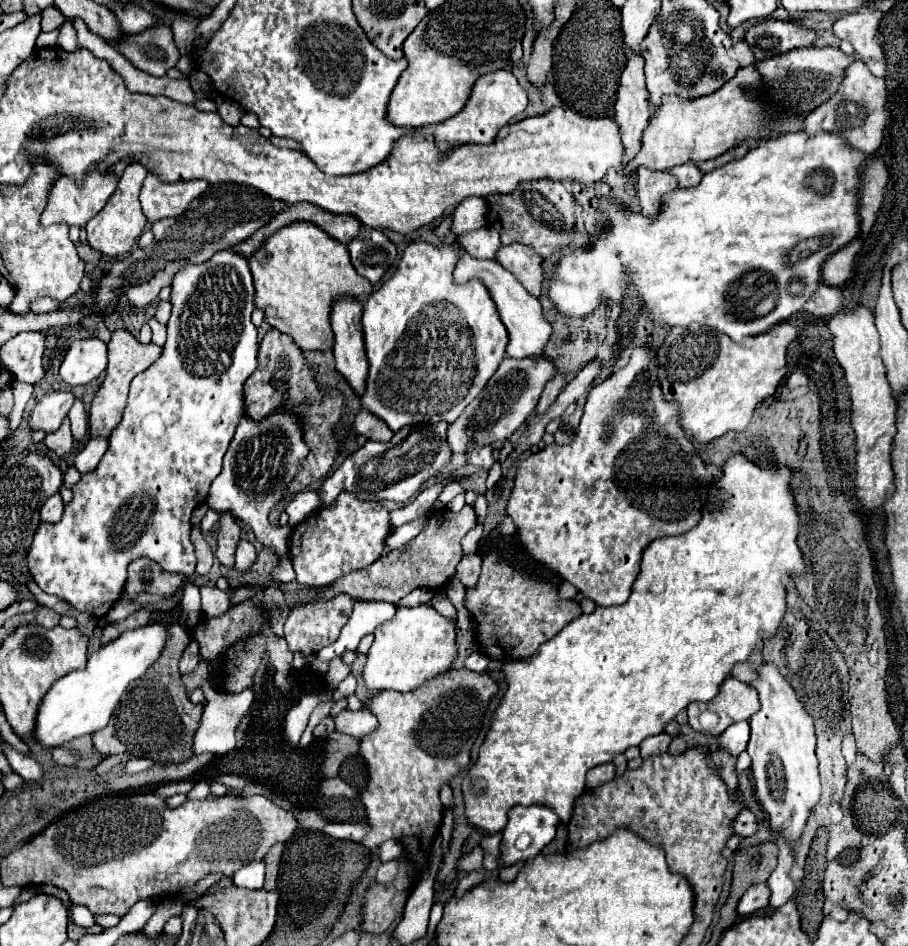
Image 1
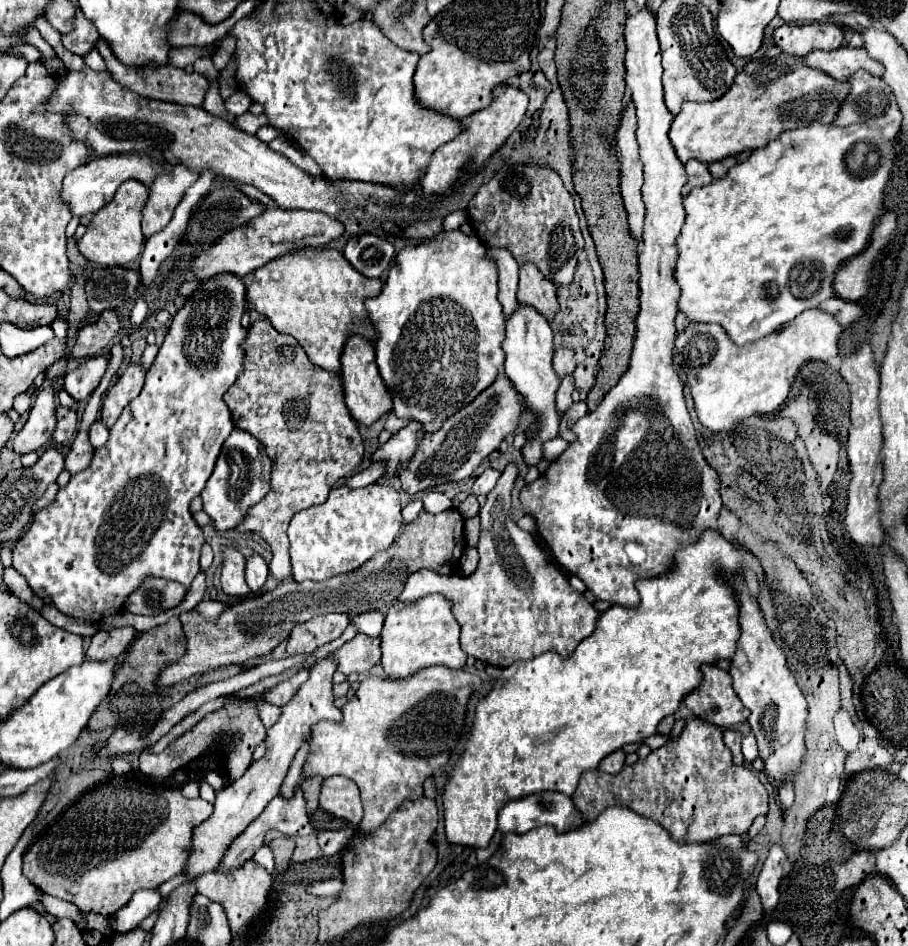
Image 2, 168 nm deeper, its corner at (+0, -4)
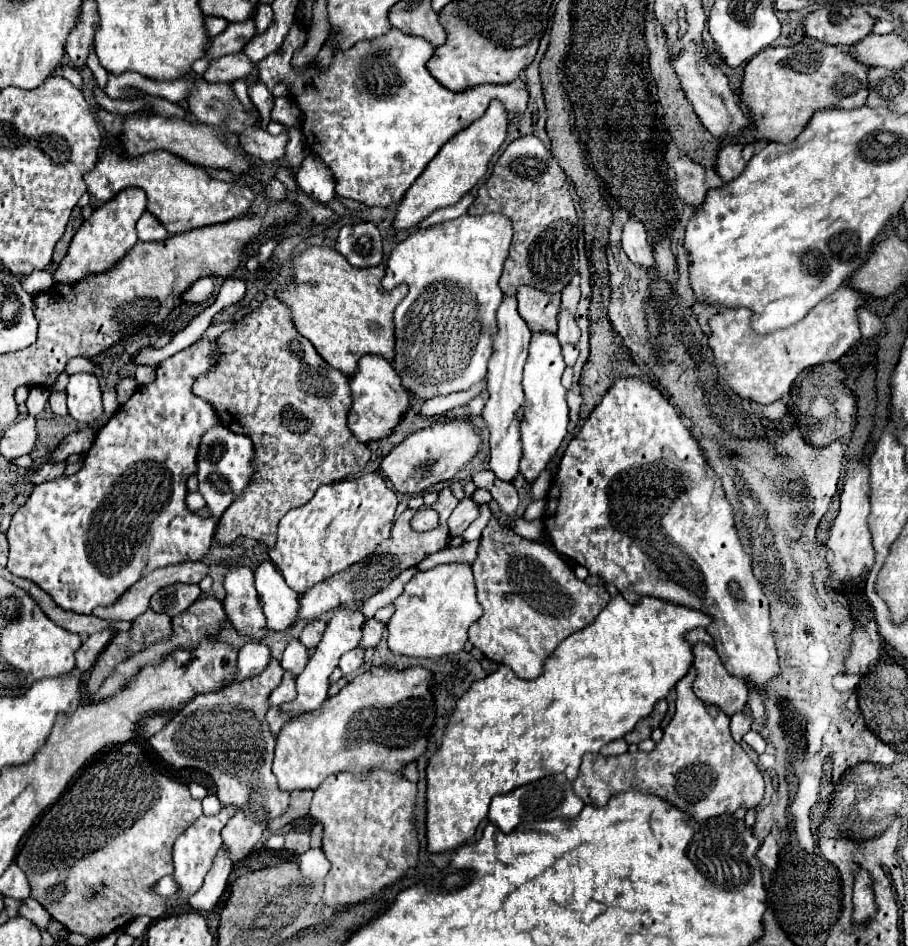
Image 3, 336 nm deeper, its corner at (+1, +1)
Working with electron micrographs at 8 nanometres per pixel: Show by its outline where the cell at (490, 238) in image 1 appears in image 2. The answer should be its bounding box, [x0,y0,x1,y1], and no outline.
[486,247,518,315]

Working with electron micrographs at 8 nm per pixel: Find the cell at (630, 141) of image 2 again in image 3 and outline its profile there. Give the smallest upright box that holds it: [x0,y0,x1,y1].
[623,218,655,270]

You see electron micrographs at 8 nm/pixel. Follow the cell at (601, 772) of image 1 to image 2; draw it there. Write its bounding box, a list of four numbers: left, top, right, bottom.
[598,751,626,775]

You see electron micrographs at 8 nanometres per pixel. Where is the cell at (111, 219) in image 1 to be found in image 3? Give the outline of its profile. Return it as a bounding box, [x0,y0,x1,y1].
[53,188,147,284]

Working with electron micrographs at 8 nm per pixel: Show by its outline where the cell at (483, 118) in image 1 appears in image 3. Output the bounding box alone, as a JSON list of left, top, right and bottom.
[393,100,507,232]

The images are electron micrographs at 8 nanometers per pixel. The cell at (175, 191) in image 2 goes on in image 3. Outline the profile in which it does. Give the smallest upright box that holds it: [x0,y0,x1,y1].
[137,212,169,242]

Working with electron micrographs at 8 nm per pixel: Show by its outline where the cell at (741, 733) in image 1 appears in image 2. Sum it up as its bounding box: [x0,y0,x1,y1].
[742,733,758,763]

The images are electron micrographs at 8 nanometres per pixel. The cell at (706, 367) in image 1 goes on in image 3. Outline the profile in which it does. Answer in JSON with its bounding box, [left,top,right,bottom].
[709,284,863,404]

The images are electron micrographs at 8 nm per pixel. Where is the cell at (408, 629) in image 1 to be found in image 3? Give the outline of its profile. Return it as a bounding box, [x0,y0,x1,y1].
[387,562,483,658]

